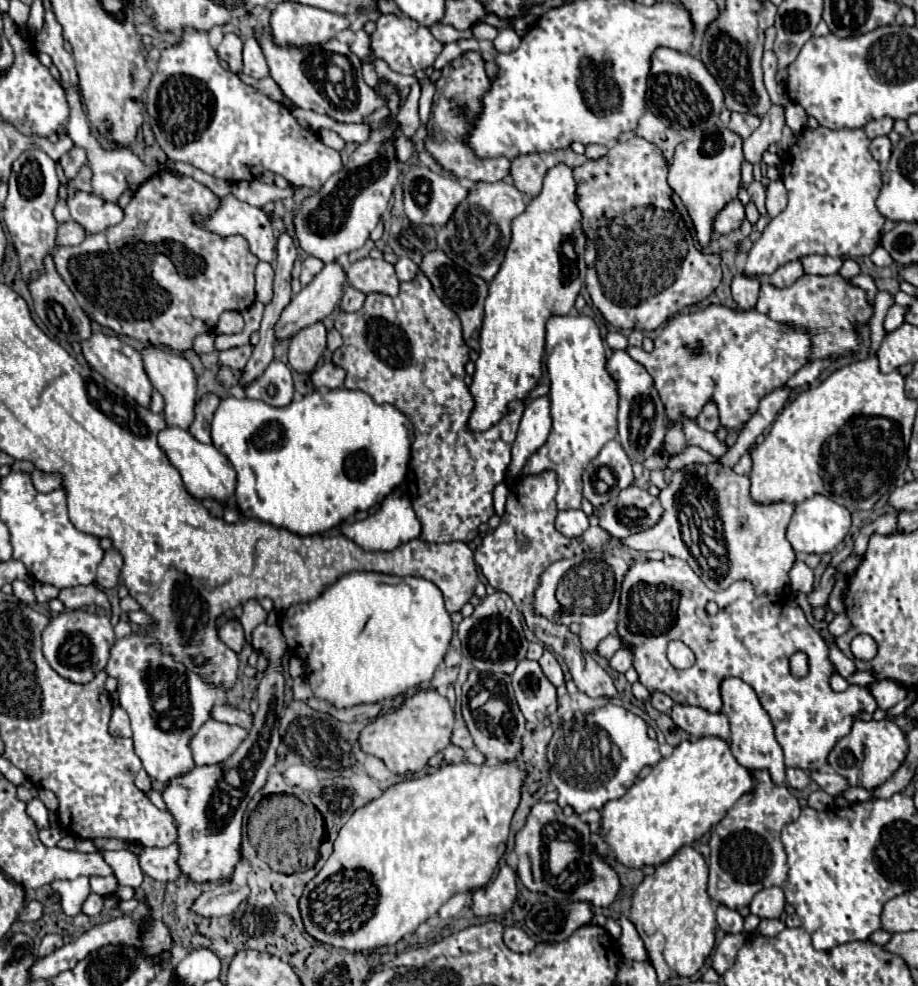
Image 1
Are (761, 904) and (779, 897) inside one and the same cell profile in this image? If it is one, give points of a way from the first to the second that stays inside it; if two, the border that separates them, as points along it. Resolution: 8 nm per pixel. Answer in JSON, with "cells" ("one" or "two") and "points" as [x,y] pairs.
{"cells":"one","points":[[772,908]]}

